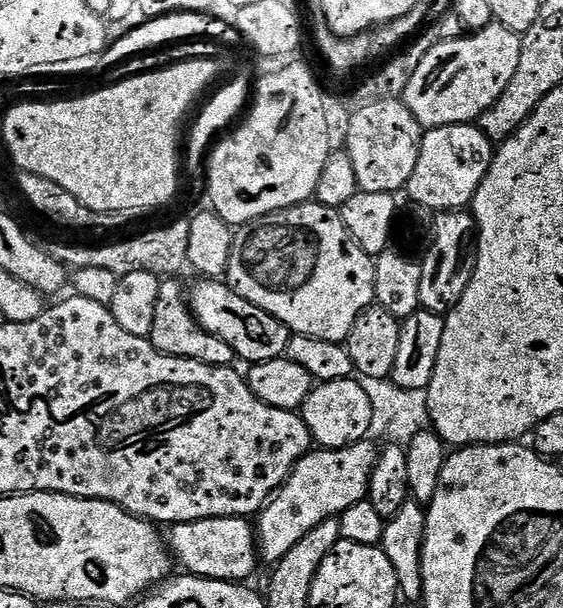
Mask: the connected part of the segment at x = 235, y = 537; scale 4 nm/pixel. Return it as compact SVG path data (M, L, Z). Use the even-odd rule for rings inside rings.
M213 517L199 521L186 521L169 530L170 552L180 564L186 567L187 574L207 577L213 581L249 582L254 568L260 565L260 550L256 529L244 517Z

